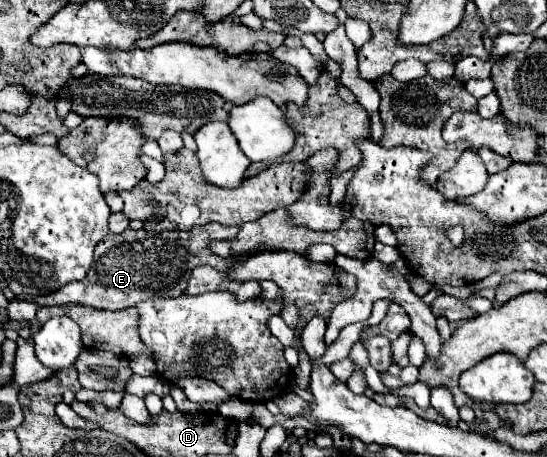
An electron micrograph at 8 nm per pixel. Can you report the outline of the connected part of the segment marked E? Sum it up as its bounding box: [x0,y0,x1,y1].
[17,223,245,309]

